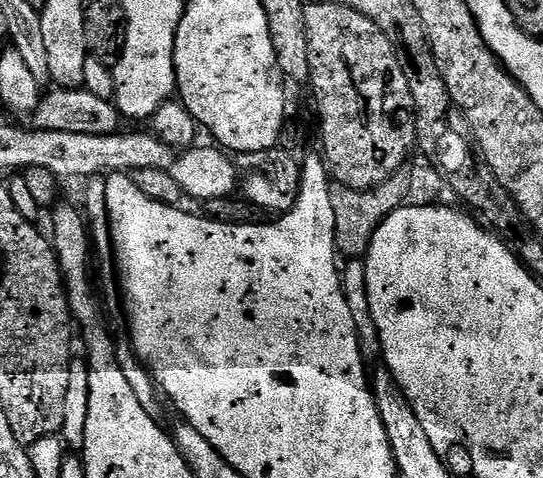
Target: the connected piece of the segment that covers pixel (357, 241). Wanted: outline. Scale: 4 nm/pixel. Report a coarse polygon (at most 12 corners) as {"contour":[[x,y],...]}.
{"contour":[[406,163],[367,192],[330,183],[337,250],[364,257],[375,230],[410,202],[438,199],[442,173]]}

